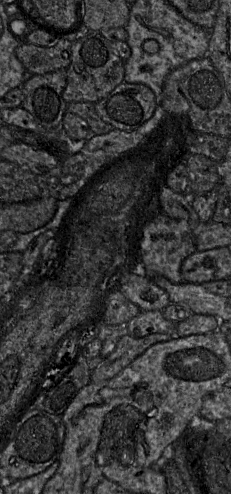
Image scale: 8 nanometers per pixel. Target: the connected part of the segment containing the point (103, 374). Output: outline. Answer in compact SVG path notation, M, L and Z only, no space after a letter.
M121 333L113 352L91 371L90 381L100 383L113 378L149 347L157 343L167 342L174 336L155 333L142 338L135 338L127 333Z

